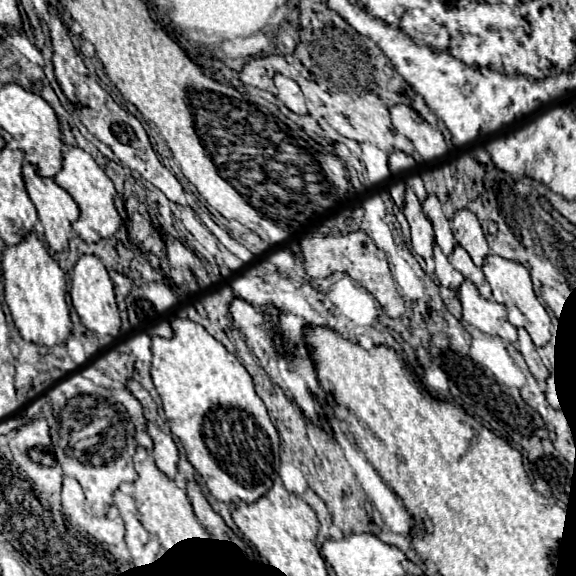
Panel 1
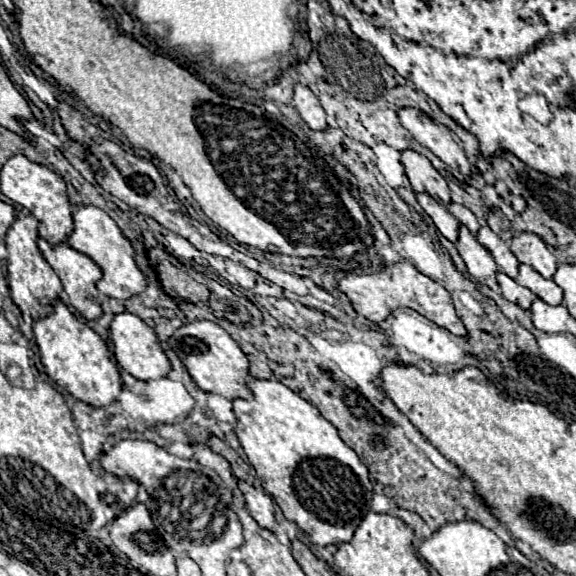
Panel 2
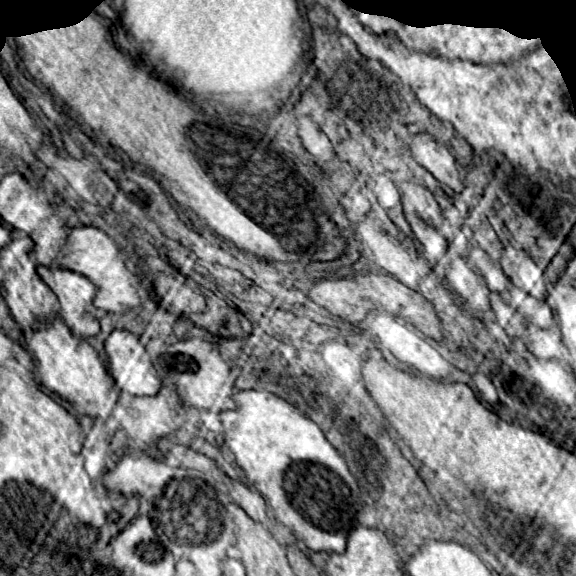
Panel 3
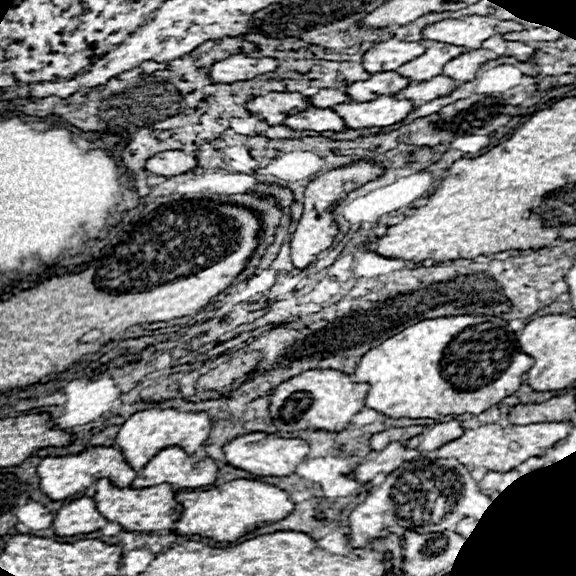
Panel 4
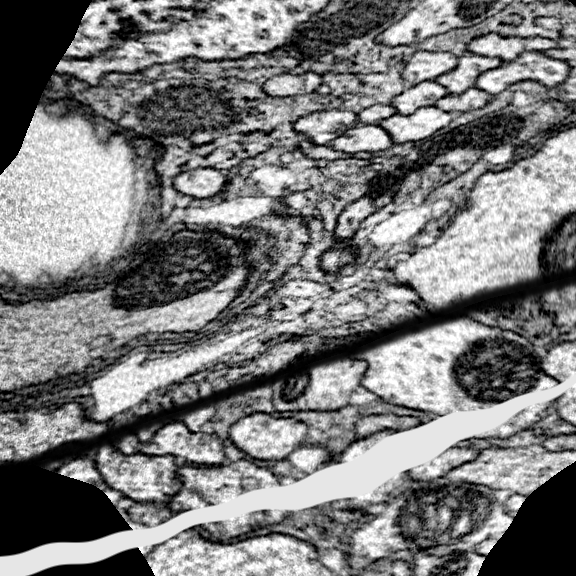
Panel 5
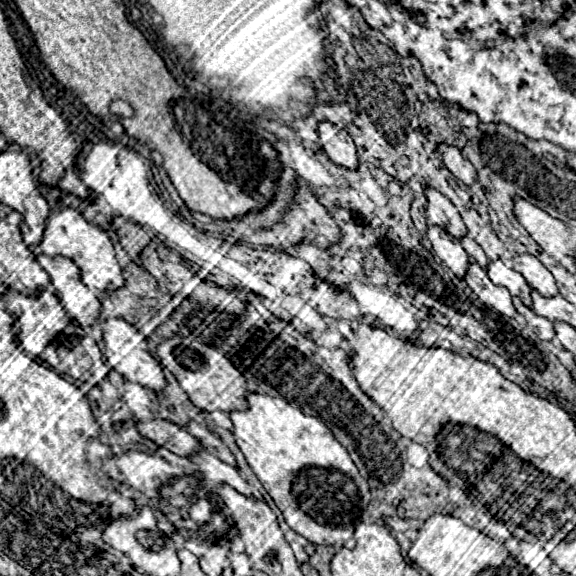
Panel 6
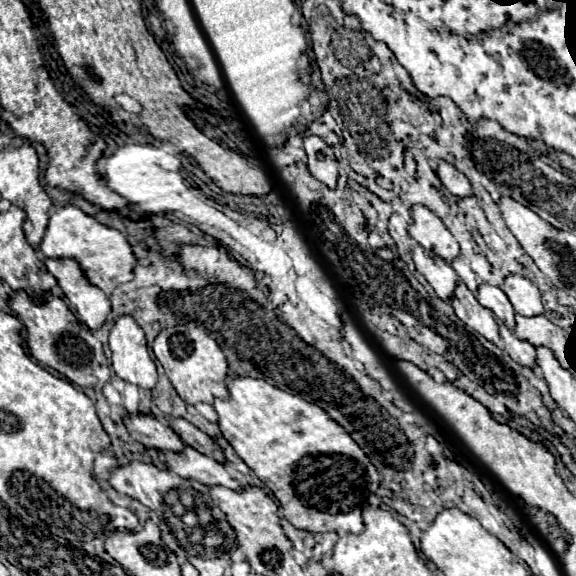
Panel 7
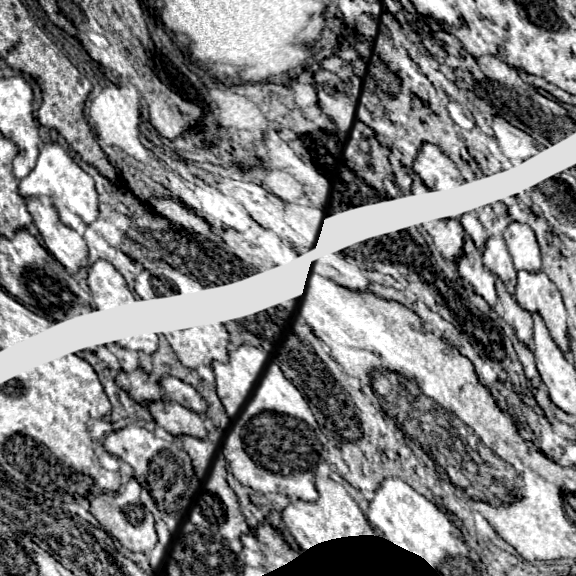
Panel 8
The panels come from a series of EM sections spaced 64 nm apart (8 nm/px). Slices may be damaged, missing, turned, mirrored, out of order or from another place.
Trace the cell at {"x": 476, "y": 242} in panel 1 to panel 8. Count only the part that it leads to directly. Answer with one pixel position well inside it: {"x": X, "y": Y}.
{"x": 523, "y": 242}

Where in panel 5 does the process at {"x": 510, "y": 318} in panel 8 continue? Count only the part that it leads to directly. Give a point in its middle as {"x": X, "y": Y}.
{"x": 474, "y": 98}

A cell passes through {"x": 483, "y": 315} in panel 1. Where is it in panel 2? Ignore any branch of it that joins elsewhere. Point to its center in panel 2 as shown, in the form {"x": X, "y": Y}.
{"x": 553, "y": 319}

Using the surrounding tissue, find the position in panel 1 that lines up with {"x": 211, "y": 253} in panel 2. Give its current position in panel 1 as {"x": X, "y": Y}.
{"x": 176, "y": 206}

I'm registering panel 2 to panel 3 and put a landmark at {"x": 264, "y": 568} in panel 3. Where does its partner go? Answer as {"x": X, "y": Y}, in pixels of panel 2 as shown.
{"x": 268, "y": 568}

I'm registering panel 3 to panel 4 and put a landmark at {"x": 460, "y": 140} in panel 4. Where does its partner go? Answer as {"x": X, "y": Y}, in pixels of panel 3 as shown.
{"x": 484, "y": 378}

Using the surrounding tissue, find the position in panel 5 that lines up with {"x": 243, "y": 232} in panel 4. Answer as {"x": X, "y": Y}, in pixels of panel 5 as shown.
{"x": 259, "y": 251}

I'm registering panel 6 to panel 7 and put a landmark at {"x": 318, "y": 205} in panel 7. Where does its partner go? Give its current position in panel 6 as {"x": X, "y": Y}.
{"x": 341, "y": 193}

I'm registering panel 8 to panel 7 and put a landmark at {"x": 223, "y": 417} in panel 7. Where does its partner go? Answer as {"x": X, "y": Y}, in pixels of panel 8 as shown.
{"x": 222, "y": 379}

